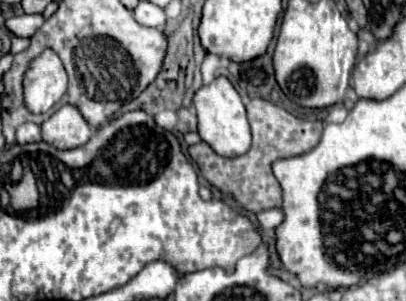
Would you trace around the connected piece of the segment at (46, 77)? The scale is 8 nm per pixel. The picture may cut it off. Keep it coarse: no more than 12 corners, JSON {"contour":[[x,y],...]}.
{"contour":[[44,49],[22,79],[24,105],[46,113],[66,93],[56,51]]}

